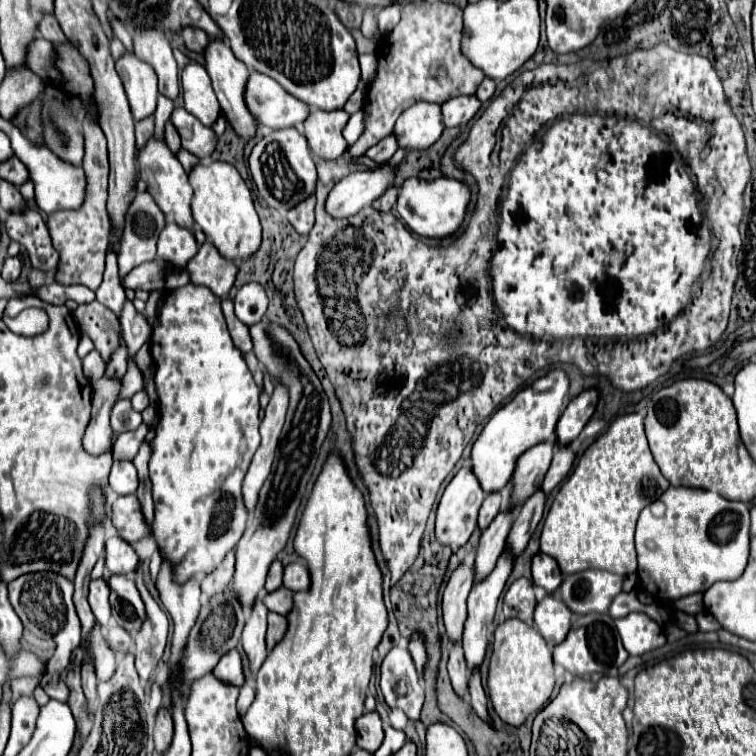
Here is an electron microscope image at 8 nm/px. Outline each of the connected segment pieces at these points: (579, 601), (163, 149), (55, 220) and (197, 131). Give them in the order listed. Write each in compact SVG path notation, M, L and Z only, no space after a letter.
M584 570L564 576L558 596L578 614L608 612L612 600L622 592L624 578L606 570Z
M150 136L148 142L142 148L138 148L138 168L140 168L140 180L146 182L148 192L158 202L160 210L166 214L166 220L190 228L194 222L192 214L190 214L192 186L188 182L188 176L186 176L182 164L178 162L176 154L168 148L166 140L158 140L156 136Z
M90 118L82 124L84 134L84 172L88 176L86 188L86 202L80 210L70 212L62 210L58 214L48 216L48 230L52 236L52 244L60 252L60 264L56 280L60 284L84 284L90 290L96 290L102 284L104 274L104 256L108 248L108 234L110 234L110 220L106 212L106 196L108 196L108 152L104 142L104 132L96 122Z
M174 108L170 120L174 122L180 138L182 138L182 148L192 152L198 158L212 156L216 148L216 134L212 128L206 128L200 124L198 118L188 114L184 108Z

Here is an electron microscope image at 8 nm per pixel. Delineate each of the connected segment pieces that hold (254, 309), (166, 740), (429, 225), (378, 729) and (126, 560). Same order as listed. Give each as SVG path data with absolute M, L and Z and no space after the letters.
M258 282L244 284L234 298L234 312L248 326L258 324L266 308L268 308L268 296L264 286L260 286Z
M160 708L156 716L156 728L154 728L154 740L156 740L156 750L162 754L170 742L172 742L172 714L166 708Z
M412 176L404 180L404 184L400 186L396 208L412 232L428 238L444 238L448 234L454 234L460 228L468 200L470 200L470 190L458 180L452 178L422 180Z
M368 712L362 718L358 718L356 720L356 732L358 732L358 740L356 740L358 748L374 754L380 748L382 738L384 738L378 712Z
M118 534L108 536L106 540L106 568L112 574L128 574L136 572L136 566L140 566L140 556L136 554L134 546L124 542Z

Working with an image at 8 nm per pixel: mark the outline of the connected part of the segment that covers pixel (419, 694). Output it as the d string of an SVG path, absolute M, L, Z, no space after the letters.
M396 646L388 652L382 662L380 690L390 708L400 708L406 716L416 722L420 720L424 704L424 686L416 674L408 648Z

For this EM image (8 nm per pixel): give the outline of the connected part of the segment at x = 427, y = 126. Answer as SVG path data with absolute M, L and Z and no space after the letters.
M418 102L404 110L394 126L394 136L398 140L398 146L404 150L426 150L430 148L442 134L442 114L440 106Z

